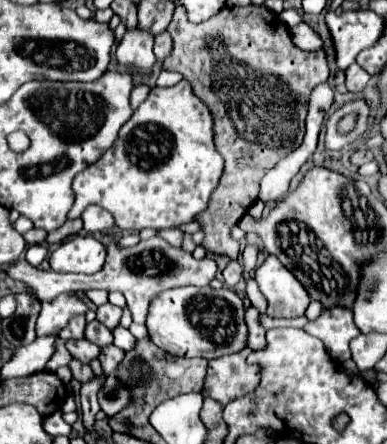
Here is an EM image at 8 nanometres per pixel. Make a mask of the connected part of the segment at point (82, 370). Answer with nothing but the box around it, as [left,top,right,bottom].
[68,358,92,382]

